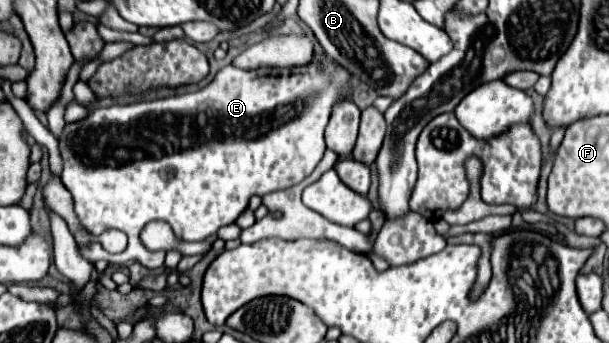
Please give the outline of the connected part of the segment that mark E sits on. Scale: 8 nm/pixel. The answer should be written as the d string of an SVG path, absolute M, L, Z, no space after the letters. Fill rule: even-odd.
M314 57L310 65L292 67L292 69L280 69L280 67L266 69L264 67L264 69L256 69L256 71L244 71L244 69L234 67L234 65L226 65L224 69L218 71L214 81L210 85L202 87L200 91L184 93L184 95L172 95L172 97L154 99L154 101L140 101L140 103L128 103L128 105L118 105L116 103L116 105L110 105L110 107L96 107L96 109L92 109L92 113L88 113L88 117L84 117L76 123L68 123L64 127L64 131L60 133L60 137L58 137L58 147L60 147L60 155L62 155L62 175L60 177L66 185L66 189L74 197L74 211L78 215L78 221L80 221L82 229L86 233L94 235L94 237L98 237L102 231L112 229L112 227L116 227L116 229L120 229L128 235L128 247L126 247L124 253L112 255L112 253L104 251L98 241L92 241L88 245L78 245L80 255L90 263L96 263L100 259L104 259L112 265L126 265L128 261L138 261L148 269L156 269L156 267L162 267L164 253L162 251L156 251L156 253L148 251L144 247L144 243L140 241L140 233L150 221L166 221L172 227L172 231L176 233L178 239L204 241L204 239L216 235L218 227L234 223L238 219L238 215L248 207L248 199L252 195L262 197L270 191L286 189L286 187L292 187L292 185L300 183L304 177L308 177L314 171L314 167L318 165L318 161L322 159L322 155L326 151L324 129L328 125L334 103L338 103L338 99L346 99L350 95L348 79L350 79L350 73L344 71L344 67L340 67L340 65L334 65L334 61L330 61L328 57L322 57L322 59Z

